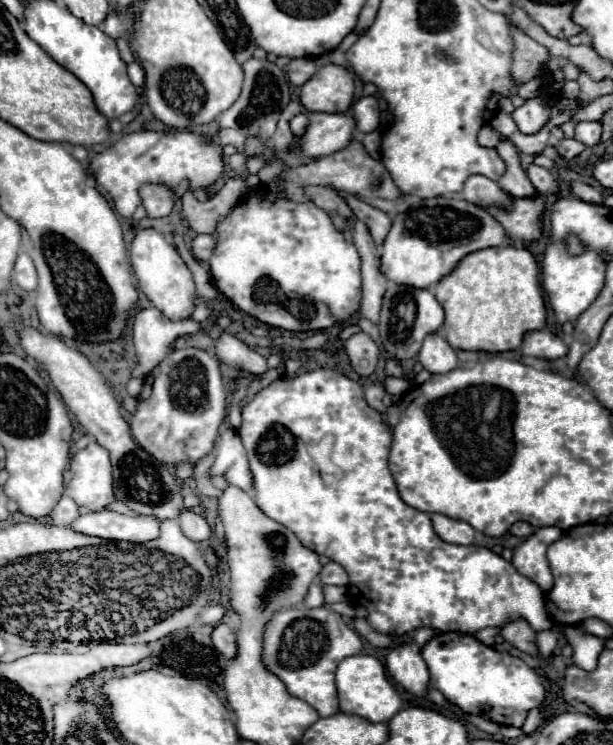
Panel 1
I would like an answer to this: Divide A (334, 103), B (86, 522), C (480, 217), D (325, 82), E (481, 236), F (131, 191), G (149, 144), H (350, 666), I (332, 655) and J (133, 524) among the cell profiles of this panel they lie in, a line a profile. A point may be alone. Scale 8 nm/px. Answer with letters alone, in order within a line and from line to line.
A D
B J
C E
F G
H
I

